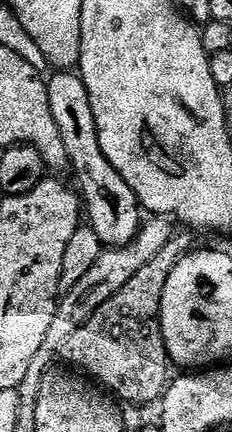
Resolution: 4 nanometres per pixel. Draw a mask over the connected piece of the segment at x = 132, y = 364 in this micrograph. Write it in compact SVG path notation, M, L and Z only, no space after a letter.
M177 233L173 236L170 244L166 244L166 248L162 248L162 252L158 252L158 256L154 256L154 260L150 260L150 264L146 264L146 268L142 268L122 292L106 300L106 304L98 307L94 316L90 316L90 320L66 340L59 357L72 365L69 367L95 380L121 403L137 402L140 406L155 403L167 390L170 381L170 359L160 327L162 292L166 292L170 272L192 249L190 235Z

